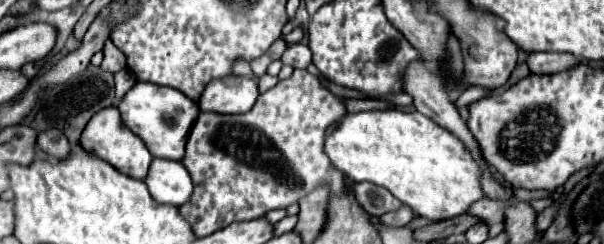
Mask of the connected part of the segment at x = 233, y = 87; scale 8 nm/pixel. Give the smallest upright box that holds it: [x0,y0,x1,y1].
[198,77,258,113]

